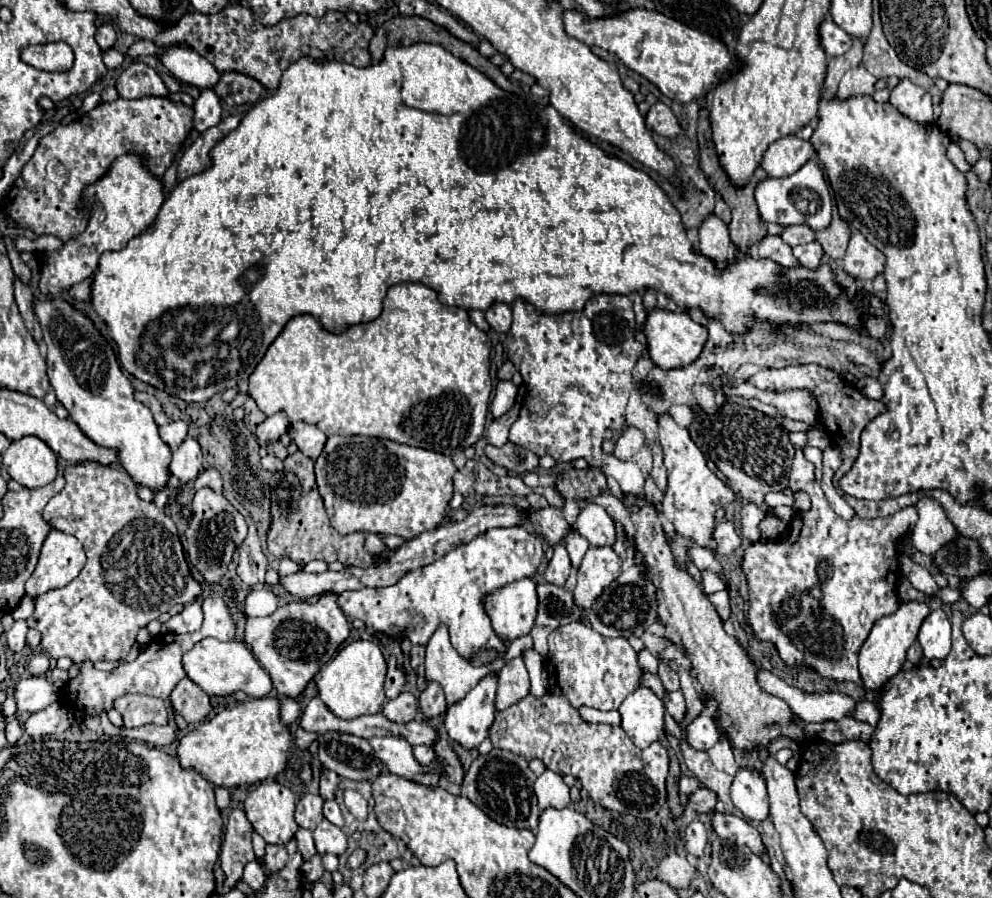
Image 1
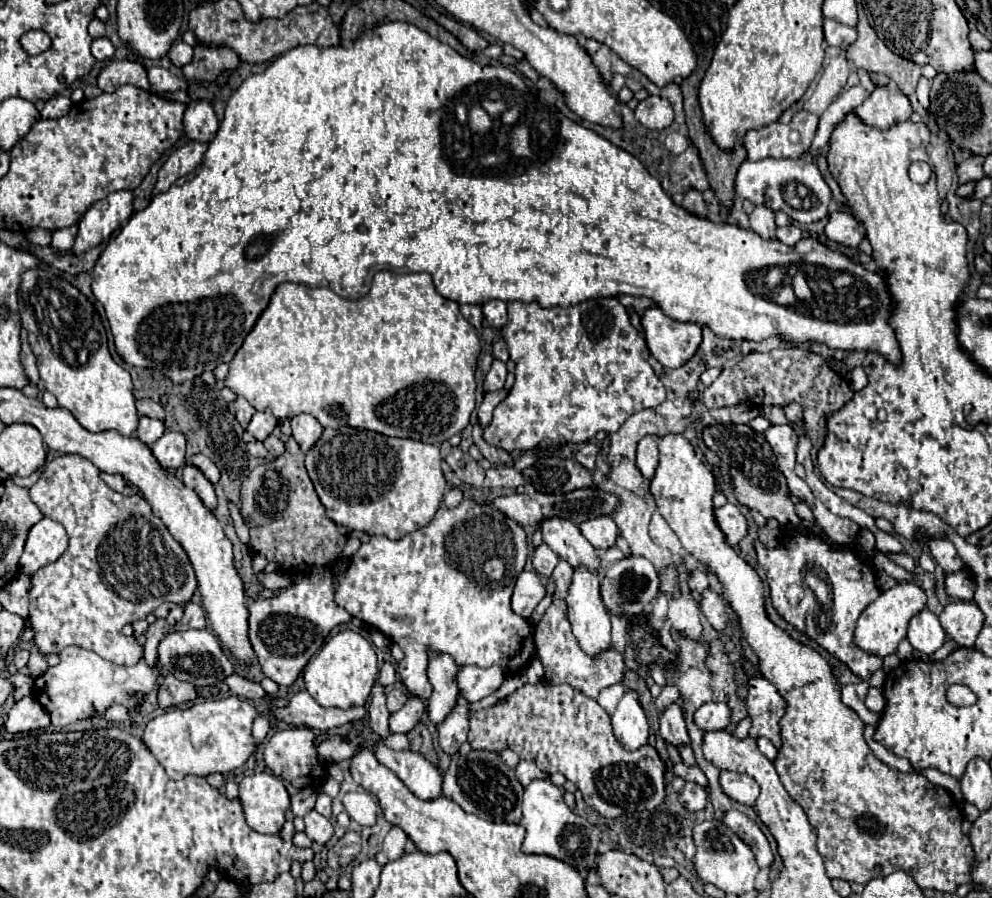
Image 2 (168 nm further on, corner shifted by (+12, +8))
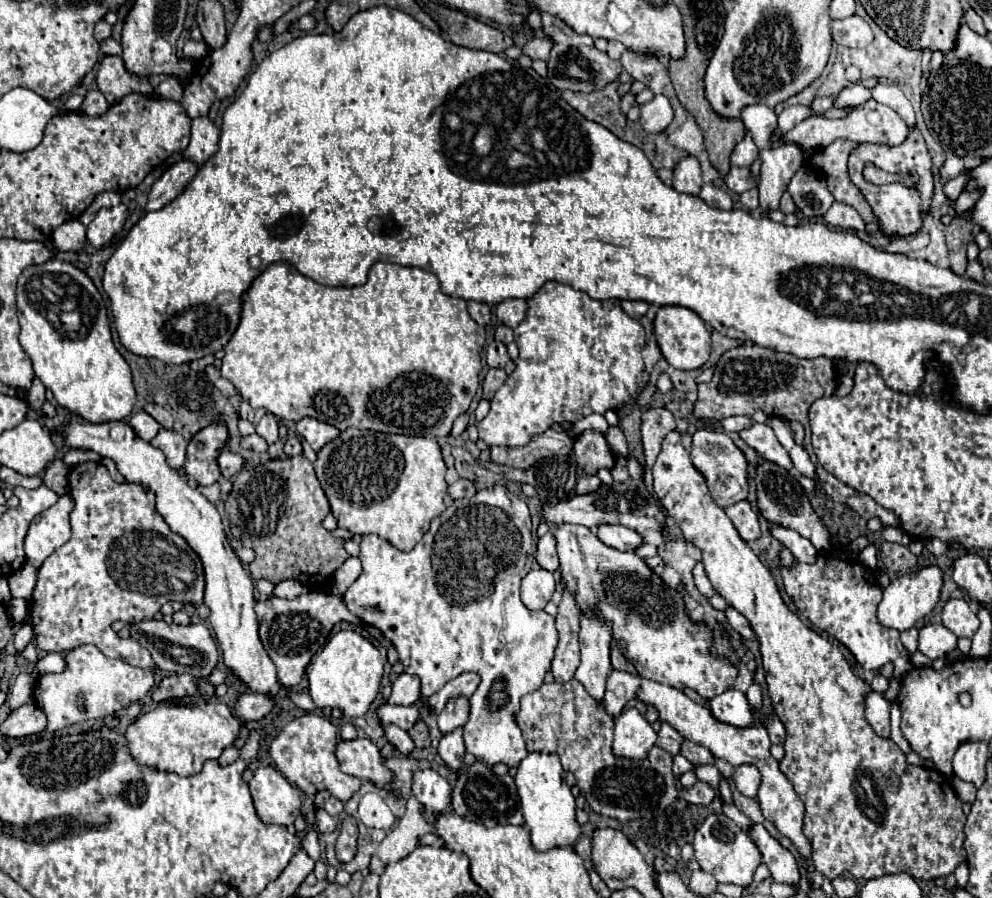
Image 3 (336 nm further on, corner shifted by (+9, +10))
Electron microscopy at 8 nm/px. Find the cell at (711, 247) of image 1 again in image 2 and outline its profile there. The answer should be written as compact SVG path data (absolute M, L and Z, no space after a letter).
M689 190L683 198L683 208L693 214L693 216L699 216L699 218L707 218L707 206L705 206L705 200L701 196L701 192L697 190Z

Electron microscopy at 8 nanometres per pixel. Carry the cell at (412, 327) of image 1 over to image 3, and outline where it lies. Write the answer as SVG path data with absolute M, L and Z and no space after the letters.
M274 262L270 264L262 274L254 278L250 288L242 294L242 312L240 312L240 322L228 344L224 346L226 354L222 358L222 376L230 380L236 390L242 394L244 400L250 402L252 408L266 408L278 420L290 420L298 422L304 416L316 418L320 422L332 424L338 430L346 430L350 426L360 428L360 430L374 430L374 432L388 432L388 434L410 434L410 436L428 436L428 438L440 438L448 436L452 430L454 420L468 410L478 384L480 384L480 350L484 348L486 334L480 324L476 324L468 310L466 302L462 298L452 298L442 294L440 282L432 272L426 272L422 268L410 268L410 266L400 266L392 262L376 262L370 272L368 280L362 286L346 288L346 286L322 286L314 282L312 278L300 274L294 266L286 262Z

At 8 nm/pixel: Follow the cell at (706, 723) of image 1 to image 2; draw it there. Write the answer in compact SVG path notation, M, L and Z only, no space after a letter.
M717 702L703 704L695 712L693 720L695 720L695 724L701 732L723 730L725 726L729 726L729 706L727 704L717 704Z

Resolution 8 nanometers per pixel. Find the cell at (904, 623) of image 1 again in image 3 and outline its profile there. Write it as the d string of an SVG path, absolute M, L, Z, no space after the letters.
M926 566L926 568L918 568L916 572L902 574L894 582L890 582L890 586L884 590L882 602L878 604L880 624L884 624L888 628L896 628L900 632L916 626L916 622L922 620L924 616L928 616L934 610L934 606L938 604L940 590L942 590L942 576L944 574L938 566Z

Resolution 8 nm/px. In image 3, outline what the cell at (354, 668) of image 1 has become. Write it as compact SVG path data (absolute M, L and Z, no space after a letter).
M340 630L334 634L324 650L316 654L308 668L306 676L310 680L310 696L318 708L338 708L348 718L364 716L372 700L380 690L380 680L384 674L384 658L378 648L352 630Z

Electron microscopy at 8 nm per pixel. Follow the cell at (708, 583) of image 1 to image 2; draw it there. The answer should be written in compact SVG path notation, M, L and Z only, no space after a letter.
M695 568L691 572L691 576L689 576L689 588L697 590L697 592L701 592L701 590L707 588L707 576L705 576L705 572L701 568Z

